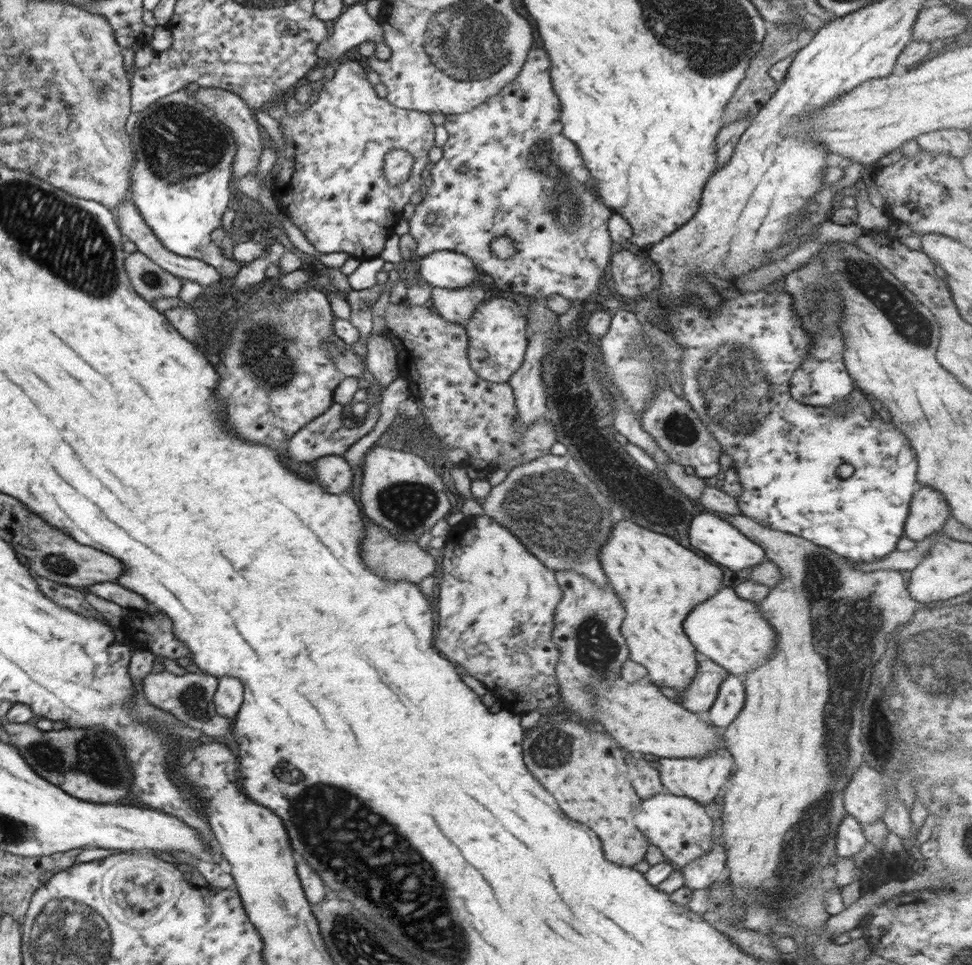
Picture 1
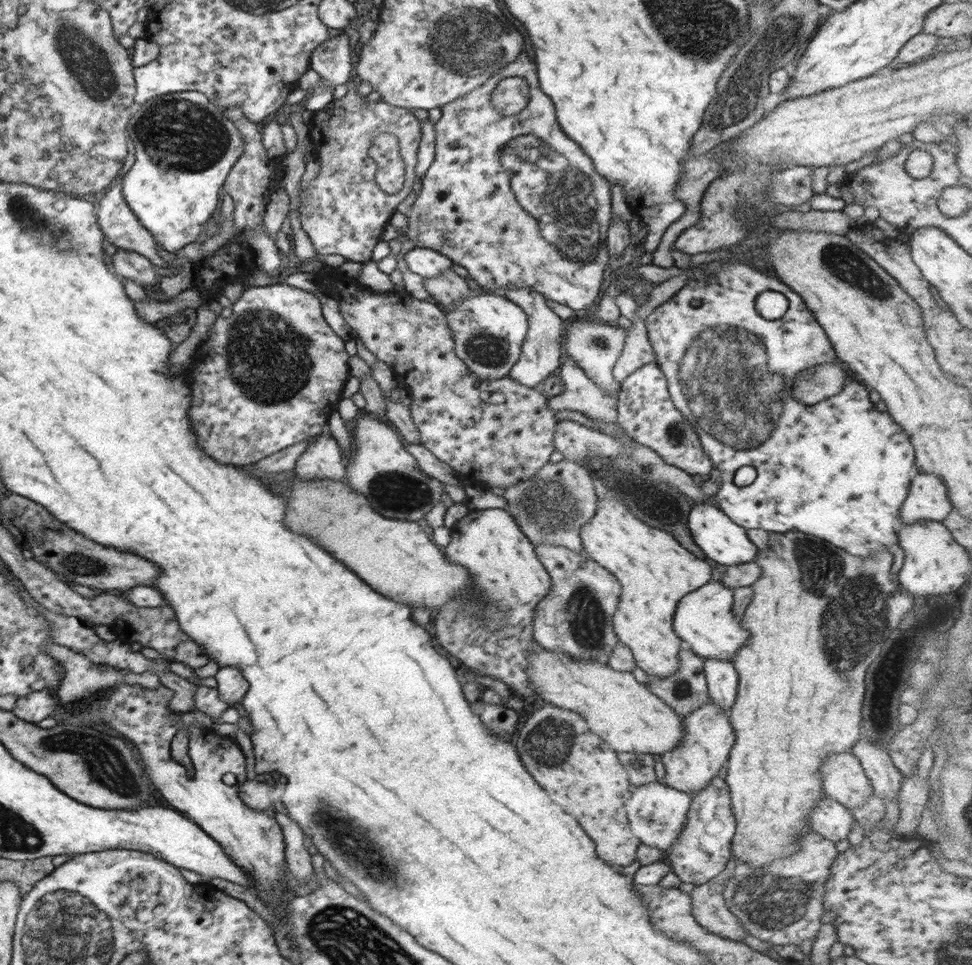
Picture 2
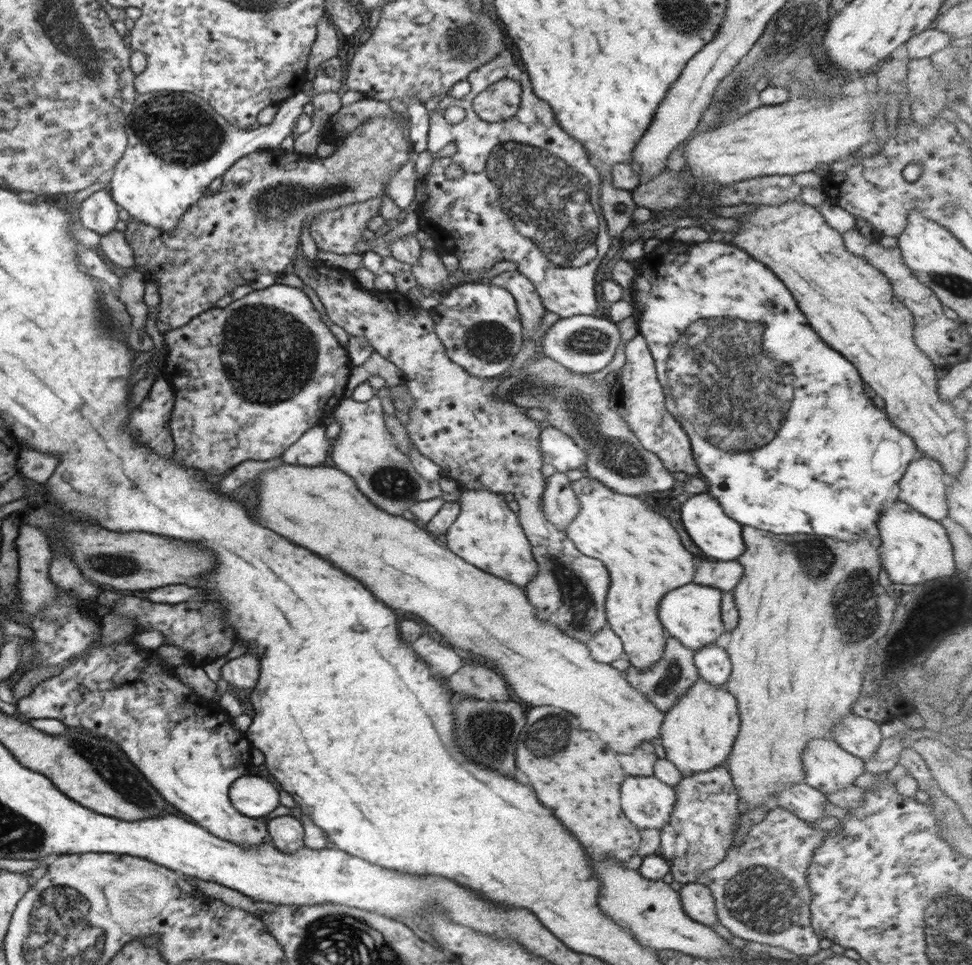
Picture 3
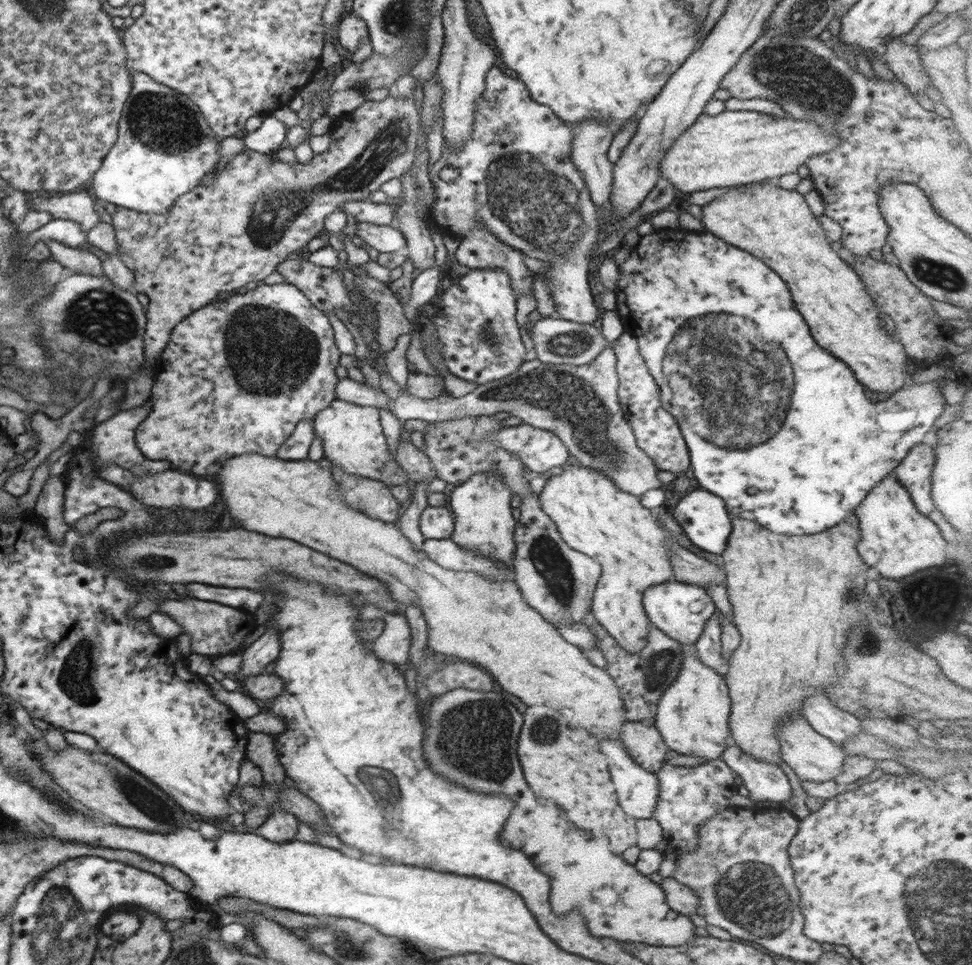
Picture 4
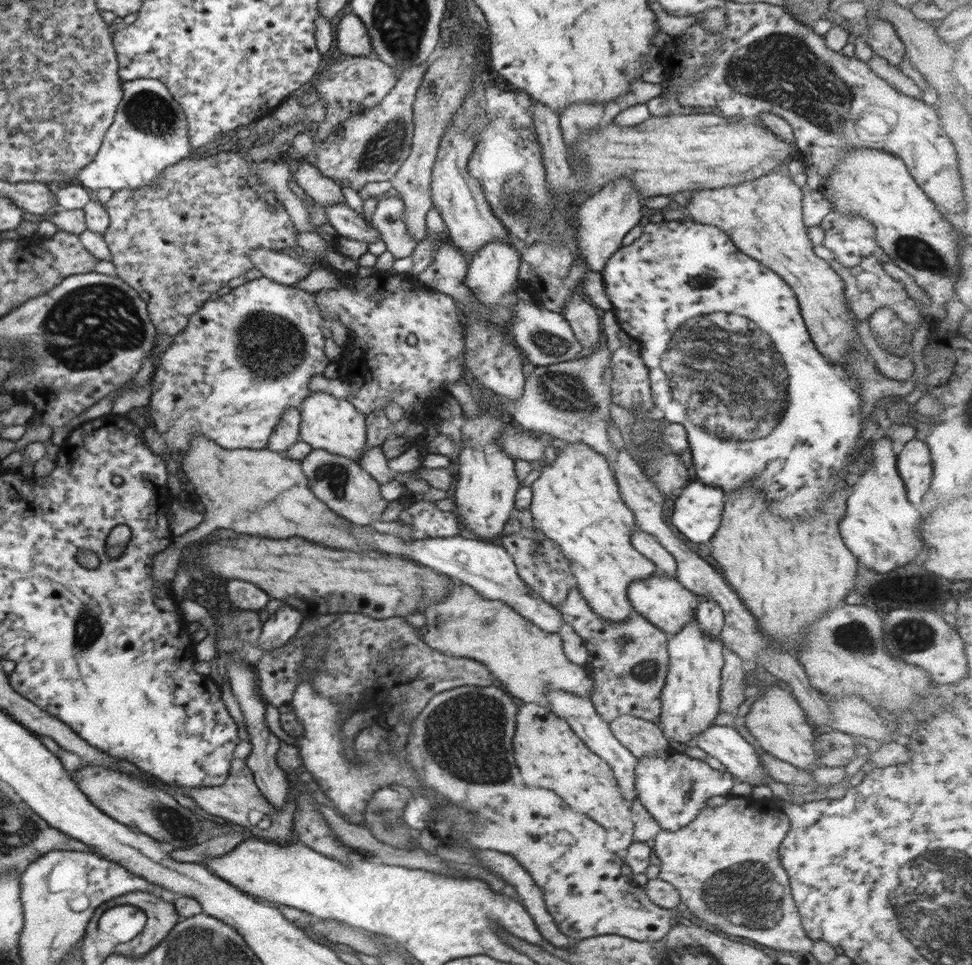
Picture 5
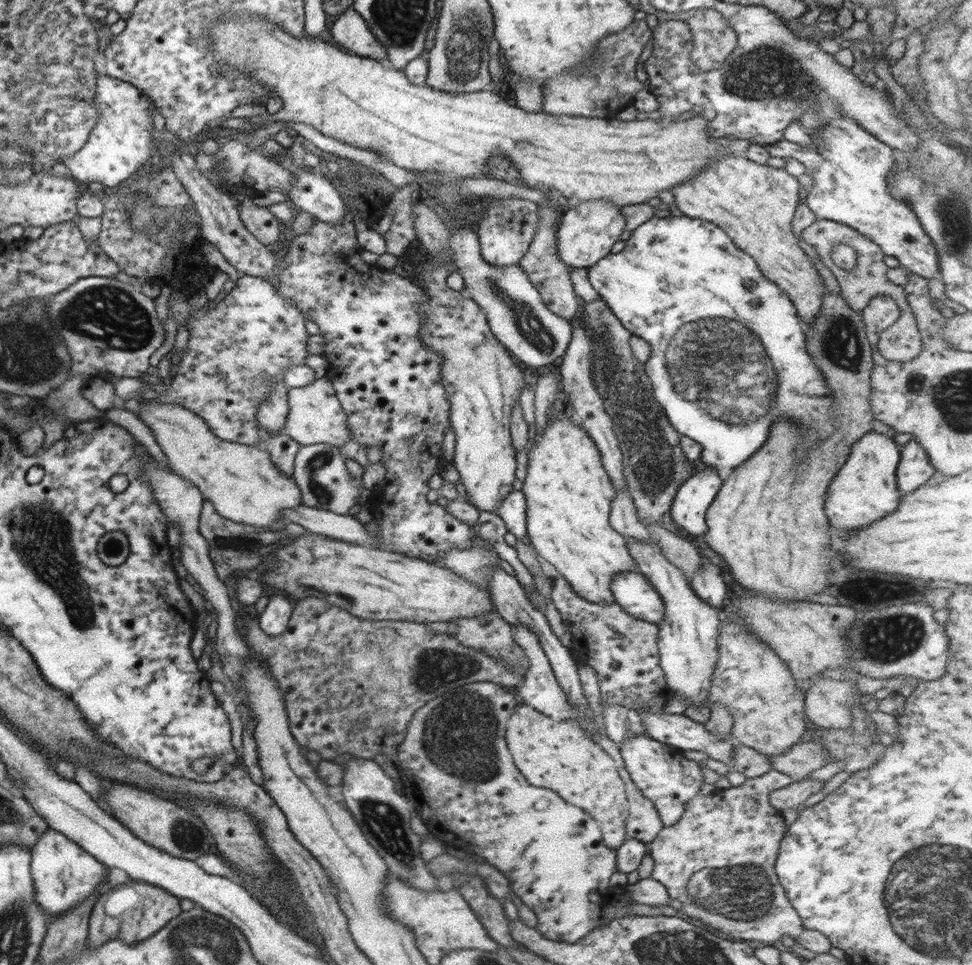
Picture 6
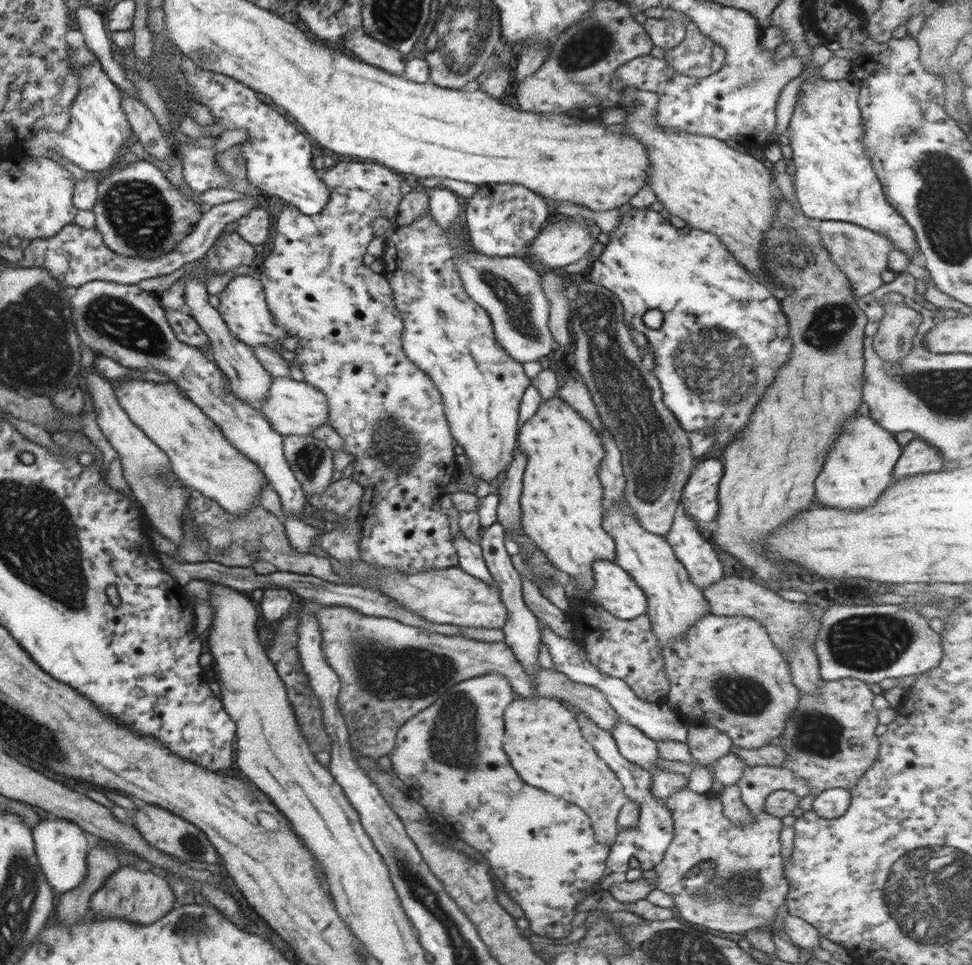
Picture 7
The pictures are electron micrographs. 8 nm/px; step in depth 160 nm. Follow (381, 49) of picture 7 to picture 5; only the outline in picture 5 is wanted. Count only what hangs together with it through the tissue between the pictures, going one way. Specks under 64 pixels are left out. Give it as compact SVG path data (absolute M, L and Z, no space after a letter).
M344 14L336 26L338 48L347 56L374 56L372 43L364 23L355 15Z

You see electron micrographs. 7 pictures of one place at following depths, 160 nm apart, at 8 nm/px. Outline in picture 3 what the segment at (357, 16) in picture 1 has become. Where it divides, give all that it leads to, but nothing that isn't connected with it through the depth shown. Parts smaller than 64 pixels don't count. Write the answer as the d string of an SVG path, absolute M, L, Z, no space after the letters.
M336 56L318 66L316 77L312 82L310 94L297 93L284 104L279 106L278 113L272 122L260 126L256 130L238 129L230 124L223 116L218 115L208 101L186 92L152 92L139 94L134 100L131 115L127 116L125 132L127 135L127 148L121 159L113 166L112 176L109 178L109 193L112 201L121 206L130 217L141 223L159 228L162 231L171 231L176 228L179 220L190 210L202 195L210 193L208 185L212 180L223 176L237 160L243 156L264 150L279 151L282 141L294 135L297 119L303 113L303 108L310 103L312 96L322 92L337 92L344 80L340 59Z

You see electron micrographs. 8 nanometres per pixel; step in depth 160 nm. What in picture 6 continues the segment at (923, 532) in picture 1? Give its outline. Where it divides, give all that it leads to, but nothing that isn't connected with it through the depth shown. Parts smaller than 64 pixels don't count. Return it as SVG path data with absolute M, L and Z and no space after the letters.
M915 439L907 442L901 449L901 457L896 471L897 487L900 492L912 492L922 486L935 473L923 446Z

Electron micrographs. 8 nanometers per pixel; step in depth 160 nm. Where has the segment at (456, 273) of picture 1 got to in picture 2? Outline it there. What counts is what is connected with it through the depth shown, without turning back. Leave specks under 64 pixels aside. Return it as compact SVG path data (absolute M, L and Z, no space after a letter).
M414 247L403 256L408 268L423 276L432 278L441 272L452 270L453 259L426 247Z

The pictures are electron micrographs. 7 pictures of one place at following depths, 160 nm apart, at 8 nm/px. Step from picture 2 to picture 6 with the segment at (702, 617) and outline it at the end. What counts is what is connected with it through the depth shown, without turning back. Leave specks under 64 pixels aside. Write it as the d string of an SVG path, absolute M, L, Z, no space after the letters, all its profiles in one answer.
M624 572L612 580L615 603L636 619L659 625L664 620L663 600L648 578L638 572Z

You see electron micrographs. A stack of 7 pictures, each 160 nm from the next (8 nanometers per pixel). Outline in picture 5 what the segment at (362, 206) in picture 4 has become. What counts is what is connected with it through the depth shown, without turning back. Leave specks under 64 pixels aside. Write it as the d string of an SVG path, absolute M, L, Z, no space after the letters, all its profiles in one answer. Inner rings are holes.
M309 162L301 163L296 172L298 186L311 197L318 206L330 208L332 204L347 204L342 195L341 186L331 178L324 176L314 165ZM389 193L379 201L379 210L374 212L373 227L380 231L387 250L396 259L410 257L418 246L418 241L407 229L402 198L395 193Z

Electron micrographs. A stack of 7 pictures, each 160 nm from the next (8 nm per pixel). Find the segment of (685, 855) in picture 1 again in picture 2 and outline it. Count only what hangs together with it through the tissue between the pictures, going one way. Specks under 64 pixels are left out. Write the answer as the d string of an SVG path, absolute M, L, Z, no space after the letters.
M662 781L636 786L632 790L630 800L626 802L630 828L634 830L634 834L640 838L642 843L659 848L665 854L678 838L680 832L684 830L683 824L686 820L691 797L688 793L669 787Z

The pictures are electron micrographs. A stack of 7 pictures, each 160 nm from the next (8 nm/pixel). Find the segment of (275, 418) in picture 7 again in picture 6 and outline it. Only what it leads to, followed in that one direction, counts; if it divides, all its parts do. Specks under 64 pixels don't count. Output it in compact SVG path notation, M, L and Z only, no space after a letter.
M319 376L308 386L288 388L287 401L289 411L282 432L296 442L301 445L326 443L340 447L341 444L352 441L347 416L327 376Z

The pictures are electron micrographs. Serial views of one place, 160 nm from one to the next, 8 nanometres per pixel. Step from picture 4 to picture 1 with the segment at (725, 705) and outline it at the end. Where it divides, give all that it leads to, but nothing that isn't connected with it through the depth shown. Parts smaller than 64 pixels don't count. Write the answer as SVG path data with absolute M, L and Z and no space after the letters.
M724 742L724 747L705 757L659 759L655 765L658 768L659 777L666 792L687 796L701 805L707 805L720 794L723 794L725 784L729 780L735 762Z

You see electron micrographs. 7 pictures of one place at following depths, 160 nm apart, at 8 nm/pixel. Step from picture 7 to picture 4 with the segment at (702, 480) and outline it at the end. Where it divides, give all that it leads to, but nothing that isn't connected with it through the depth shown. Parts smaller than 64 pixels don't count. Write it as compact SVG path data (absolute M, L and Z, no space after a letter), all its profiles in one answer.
M702 488L690 491L680 499L674 508L674 518L683 528L692 544L708 553L722 556L728 546L727 538L732 532L732 521L724 499L713 495L712 492Z

